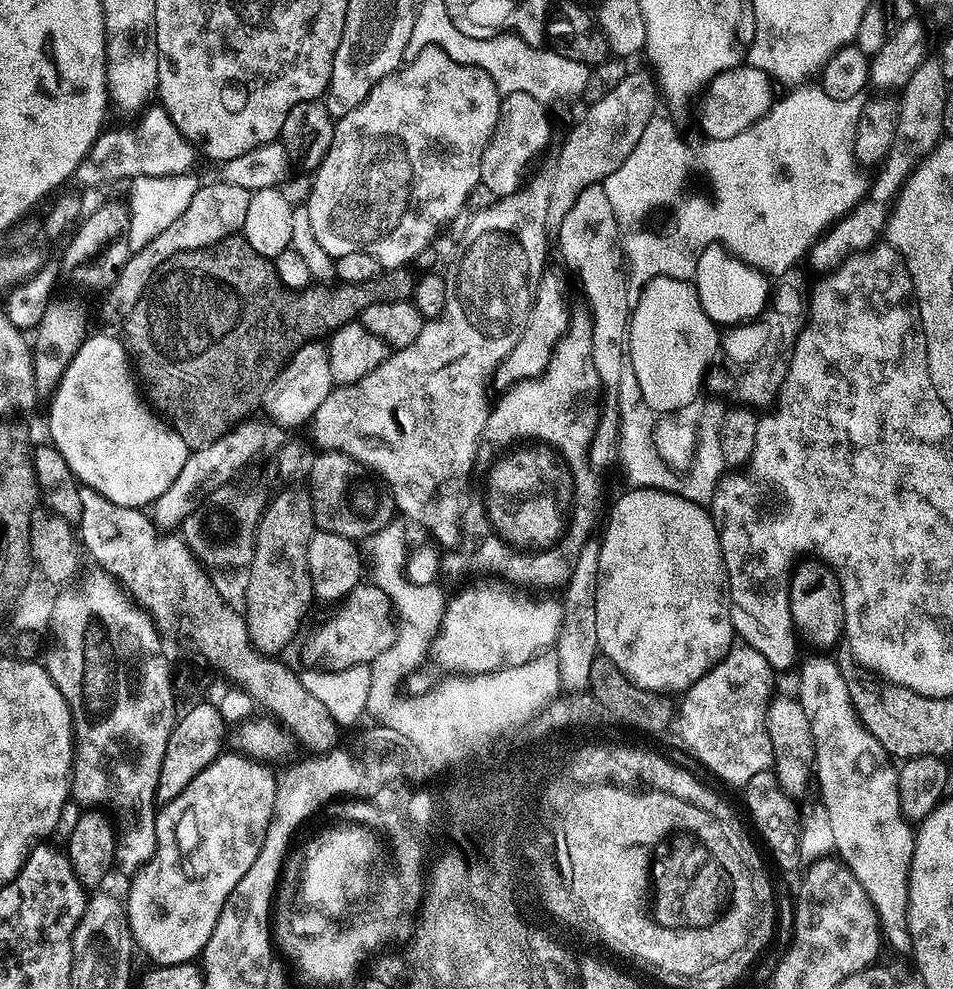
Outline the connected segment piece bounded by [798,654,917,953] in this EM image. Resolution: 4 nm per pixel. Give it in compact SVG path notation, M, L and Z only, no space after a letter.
M828 654L820 655L824 656L808 656L805 660L803 657L798 664L798 699L802 710L806 710L812 727L812 740L816 743L814 780L815 783L820 783L818 800L830 814L835 855L862 882L868 897L874 902L887 947L889 944L896 952L911 953L914 943L912 928L908 924L908 886L912 875L912 859L916 853L917 833L900 804L898 768L888 751L860 723L856 708L852 705L850 690L846 686L846 678L842 678L842 670L836 665L835 659L831 655L828 657Z

